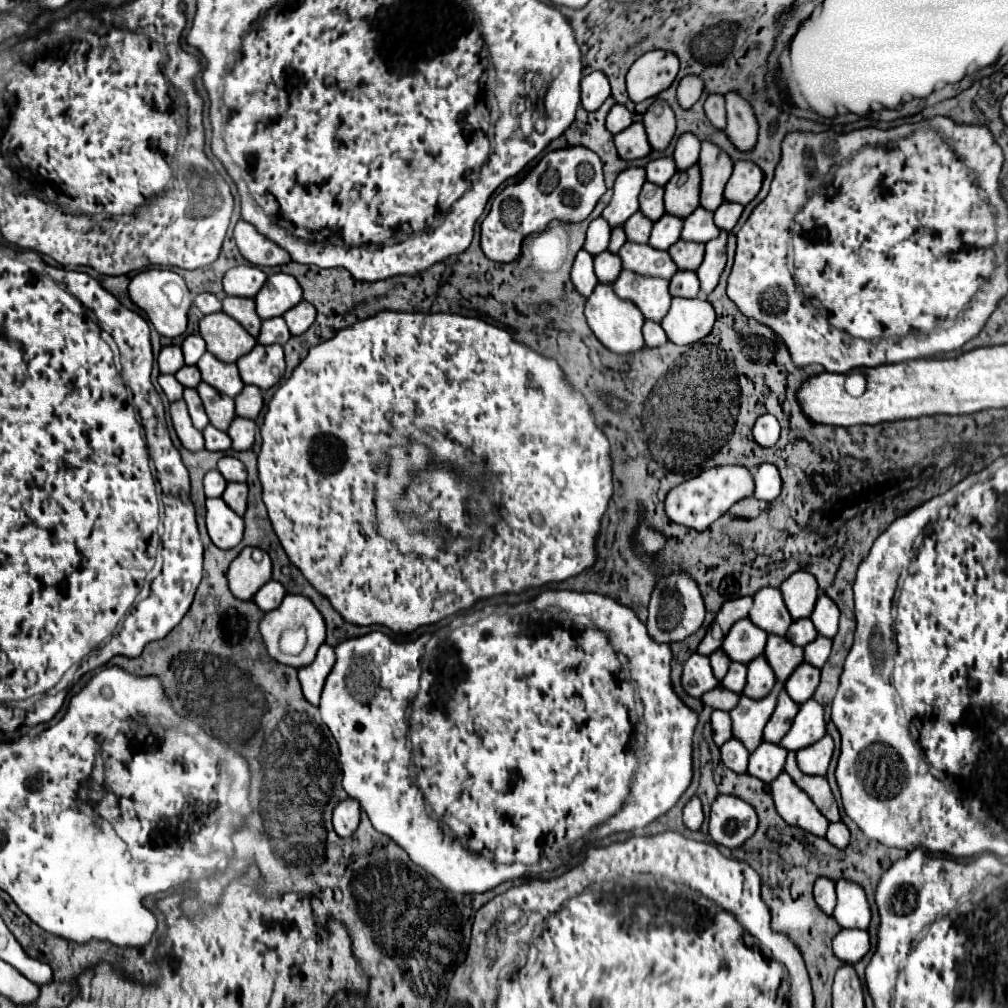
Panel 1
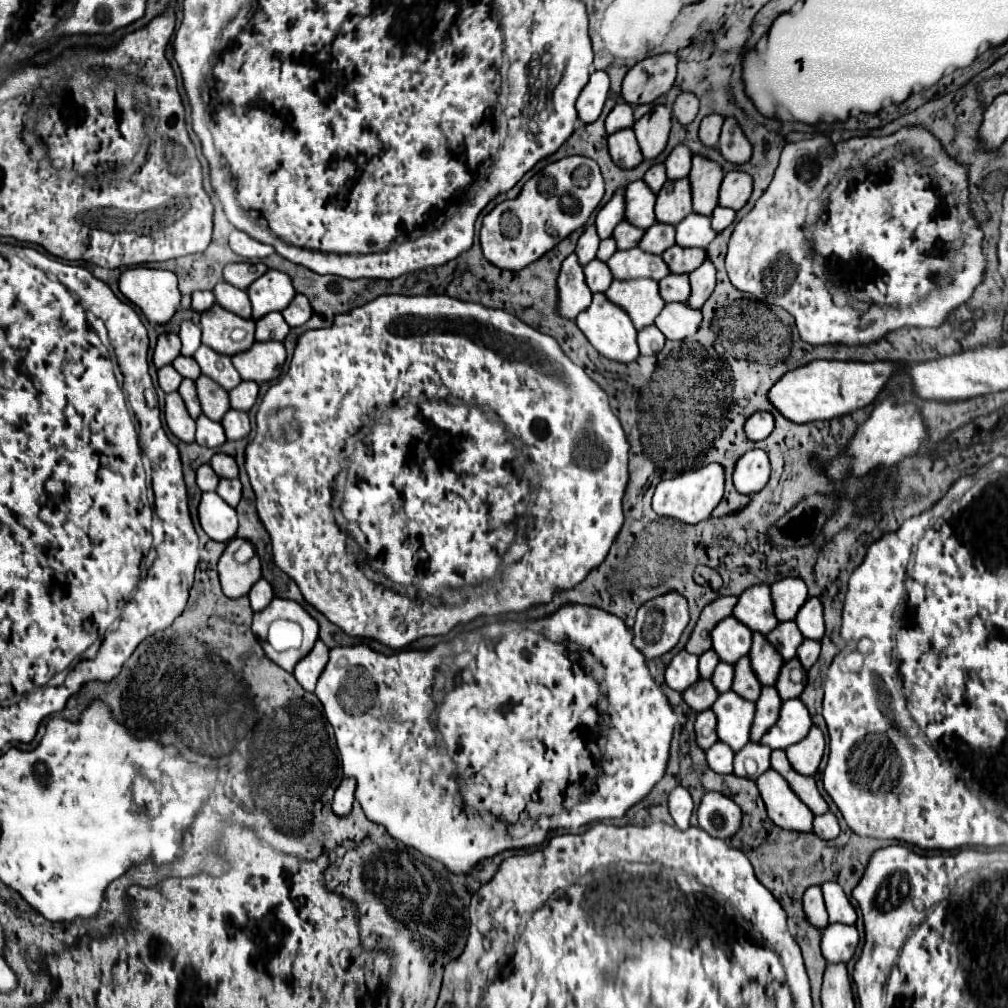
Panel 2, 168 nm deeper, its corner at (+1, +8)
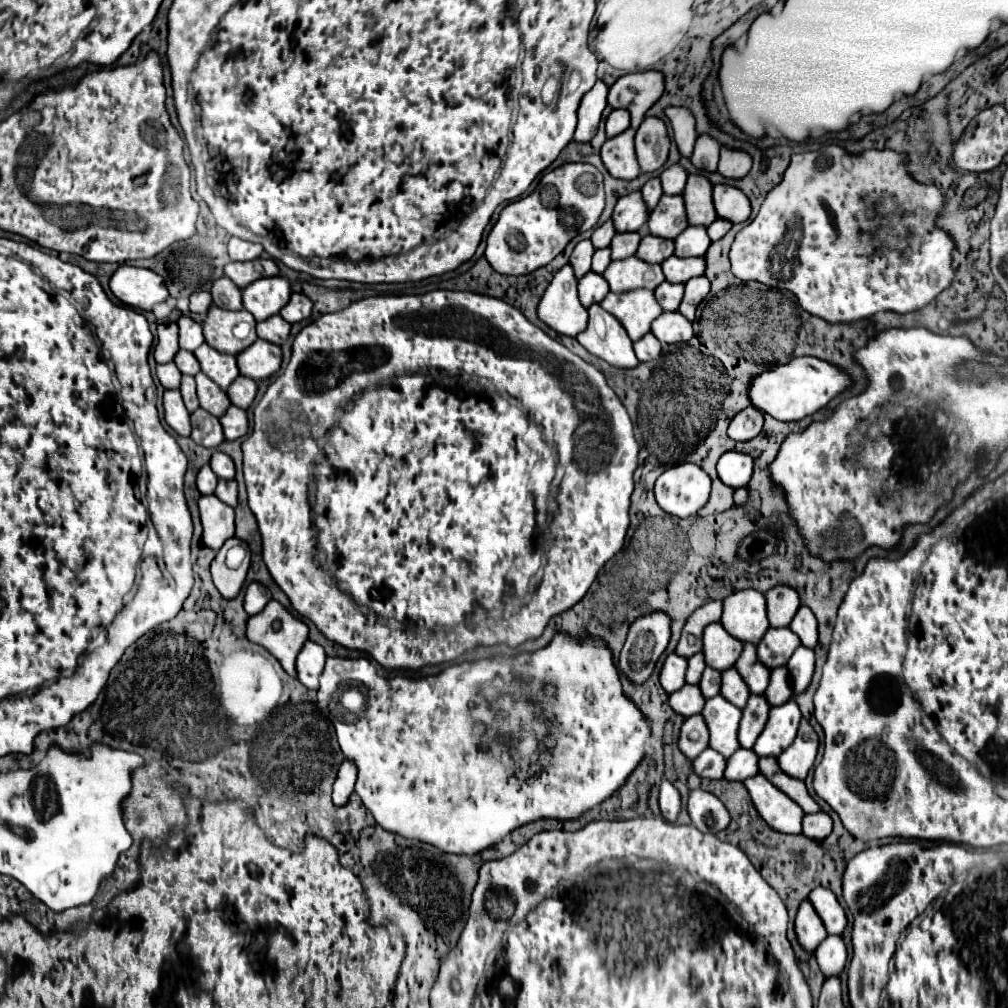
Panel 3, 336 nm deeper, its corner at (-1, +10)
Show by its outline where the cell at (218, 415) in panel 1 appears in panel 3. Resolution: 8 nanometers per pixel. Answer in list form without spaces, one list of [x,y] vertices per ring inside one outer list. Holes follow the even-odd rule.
[[[199,372],[195,376],[195,382],[197,382],[197,396],[199,396],[201,408],[217,418],[223,416],[227,412],[227,408],[231,406],[229,396],[217,384],[213,384],[203,372]]]

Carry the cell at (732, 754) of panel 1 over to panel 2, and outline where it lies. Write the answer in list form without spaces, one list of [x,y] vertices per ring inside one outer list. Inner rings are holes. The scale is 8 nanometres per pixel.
[[[717,742],[715,746],[711,746],[707,750],[707,762],[709,762],[711,770],[715,770],[719,774],[733,772],[733,756],[735,756],[735,752],[729,750],[729,746],[725,746],[723,742]]]

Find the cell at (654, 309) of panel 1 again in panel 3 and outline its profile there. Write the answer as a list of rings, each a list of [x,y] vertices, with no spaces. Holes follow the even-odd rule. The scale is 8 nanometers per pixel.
[[[637,290],[625,294],[609,292],[599,306],[621,322],[633,342],[643,338],[649,332],[651,322],[663,312],[651,290]]]

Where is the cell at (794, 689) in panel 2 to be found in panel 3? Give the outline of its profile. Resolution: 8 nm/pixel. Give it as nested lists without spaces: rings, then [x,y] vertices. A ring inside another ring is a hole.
[[[773,668],[771,670],[771,680],[765,690],[765,700],[769,706],[781,706],[783,702],[791,700],[791,684],[789,684],[789,672],[787,668]]]

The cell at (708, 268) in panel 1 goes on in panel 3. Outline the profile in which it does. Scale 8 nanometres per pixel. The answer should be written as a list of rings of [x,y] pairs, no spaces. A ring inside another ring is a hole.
[[[699,276],[699,278],[691,278],[687,284],[685,284],[685,296],[683,296],[683,302],[679,306],[679,312],[687,318],[687,320],[695,320],[695,310],[697,310],[697,304],[701,300],[705,300],[705,296],[709,294],[709,280],[705,276]]]

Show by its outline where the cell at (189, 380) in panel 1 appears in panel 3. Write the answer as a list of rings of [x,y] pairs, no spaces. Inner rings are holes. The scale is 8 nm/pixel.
[[[179,350],[177,356],[173,358],[173,362],[177,364],[179,372],[181,374],[189,374],[189,376],[195,376],[199,372],[199,362],[195,358],[193,352],[187,352],[187,350]]]

